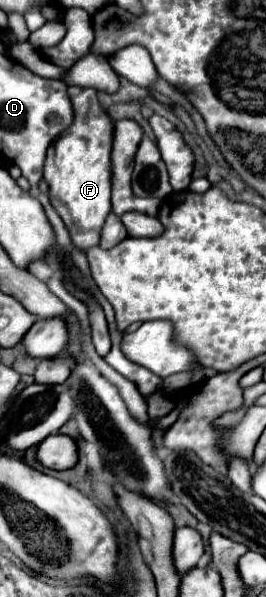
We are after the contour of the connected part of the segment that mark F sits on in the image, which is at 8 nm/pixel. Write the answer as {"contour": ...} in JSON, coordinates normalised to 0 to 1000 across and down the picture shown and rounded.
{"contour":[[[259,147],[282,181],[274,208],[184,245],[162,298],[184,308],[184,332],[267,389],[274,412],[327,419],[372,409],[380,379],[417,355],[417,248],[425,204],[380,181],[357,147]]]}

